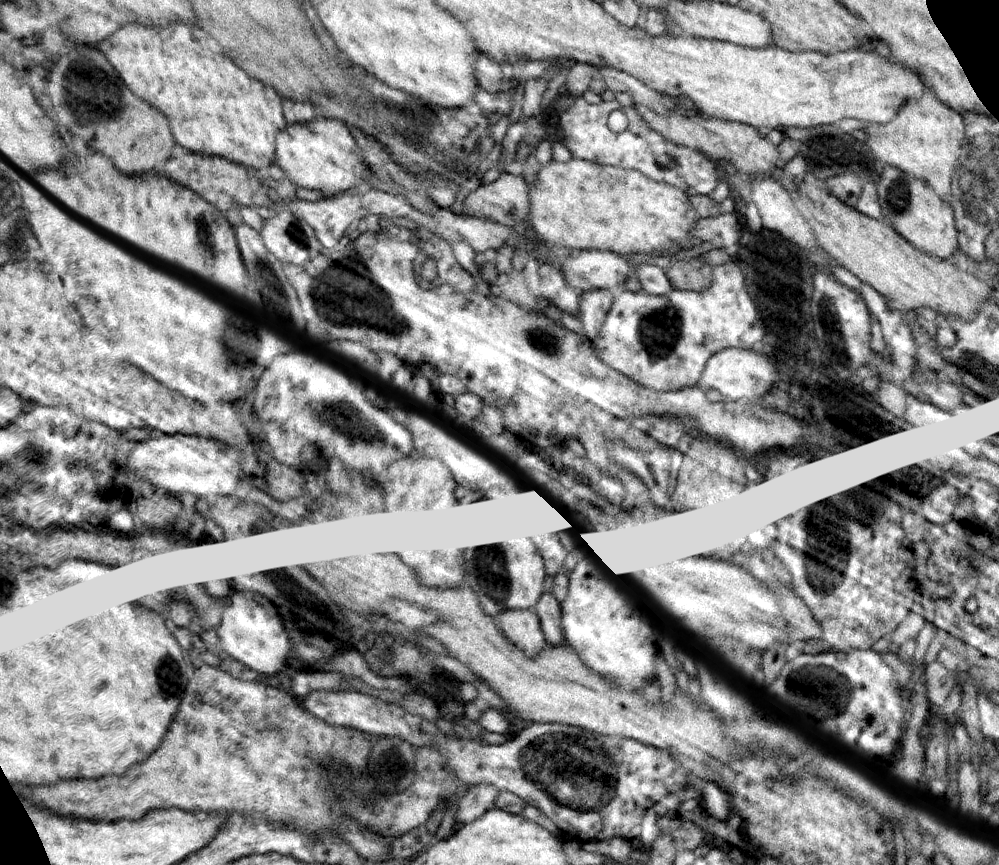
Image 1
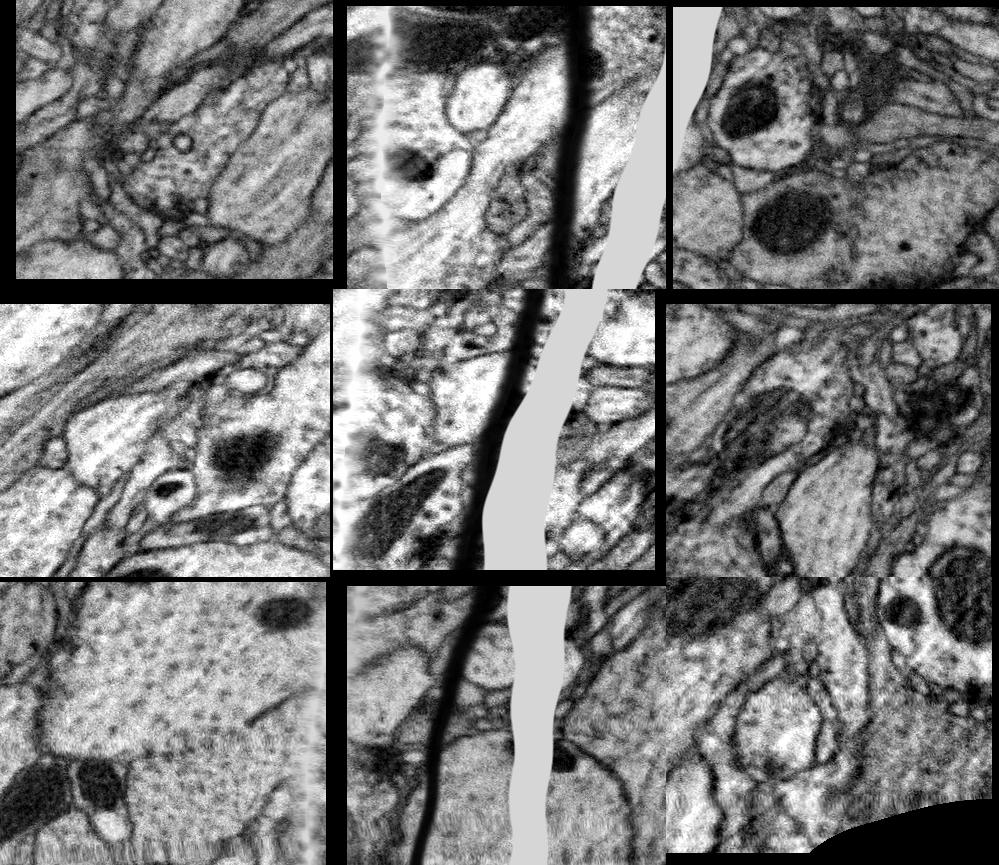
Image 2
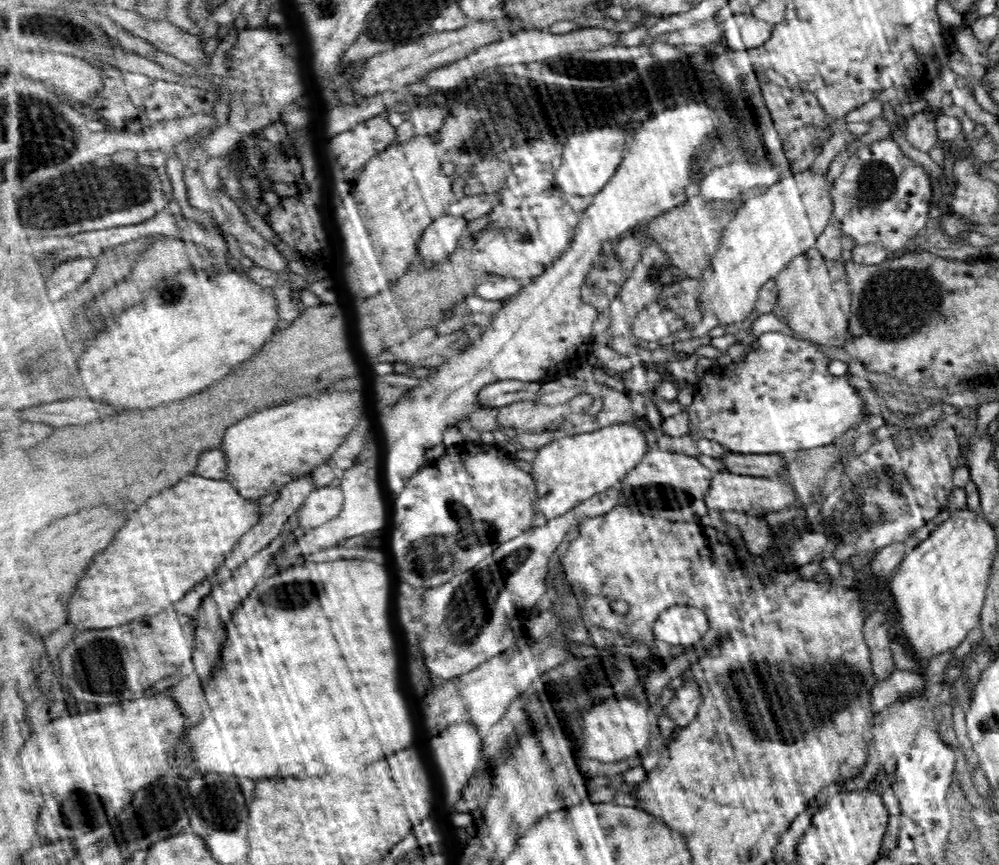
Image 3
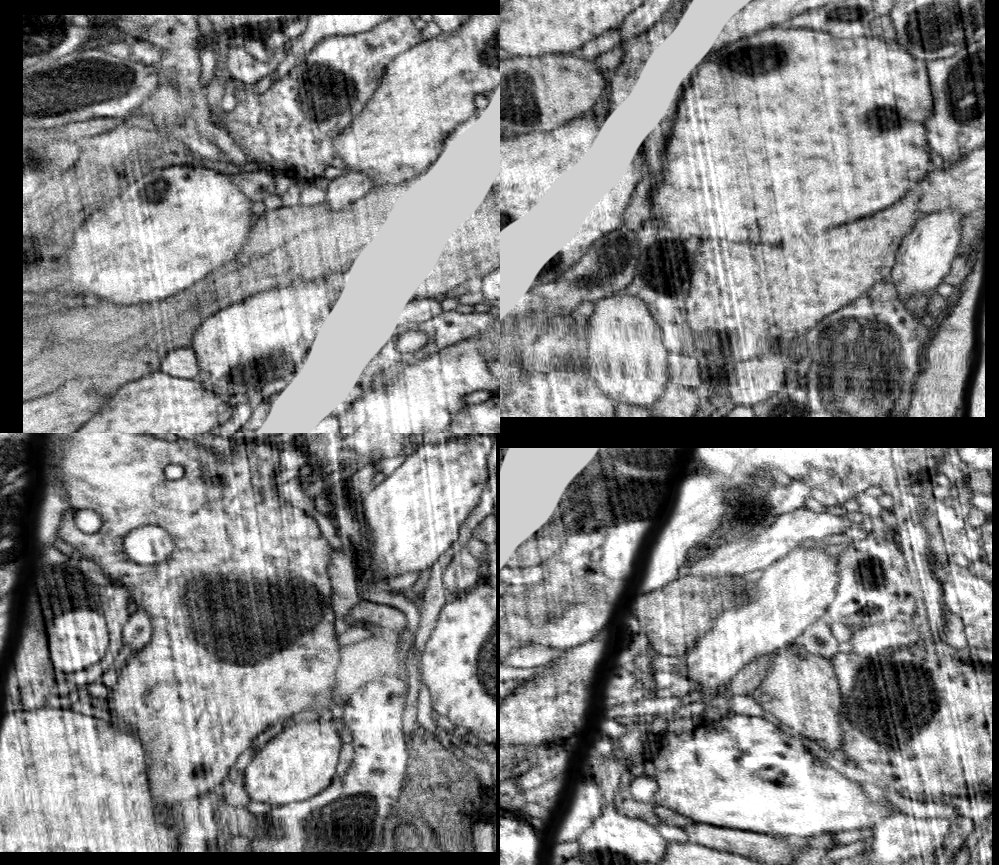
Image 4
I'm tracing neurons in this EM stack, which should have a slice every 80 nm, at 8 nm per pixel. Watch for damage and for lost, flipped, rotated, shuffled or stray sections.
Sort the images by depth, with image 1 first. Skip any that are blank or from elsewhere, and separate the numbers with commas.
1, 2, 3, 4

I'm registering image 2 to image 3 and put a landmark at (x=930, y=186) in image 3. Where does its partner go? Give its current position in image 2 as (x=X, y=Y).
(x=809, y=99)

